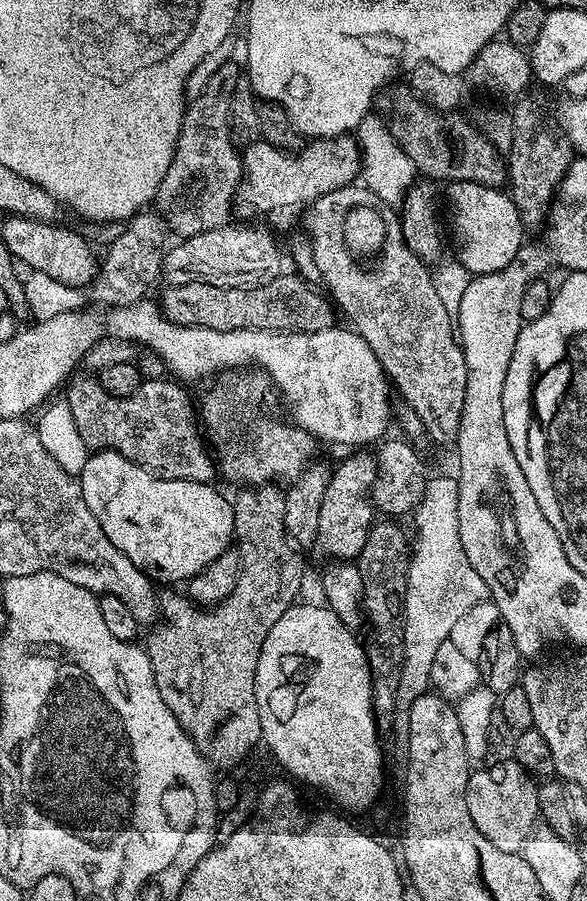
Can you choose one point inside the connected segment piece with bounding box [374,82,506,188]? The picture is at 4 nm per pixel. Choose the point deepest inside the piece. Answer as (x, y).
(445, 146)

